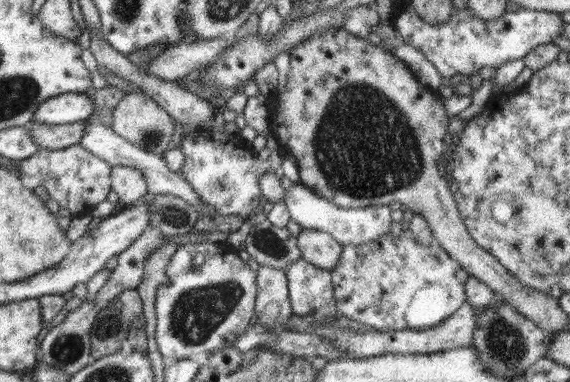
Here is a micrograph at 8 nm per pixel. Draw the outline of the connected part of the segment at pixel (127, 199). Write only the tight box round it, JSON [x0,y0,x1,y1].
[111,166,148,206]

